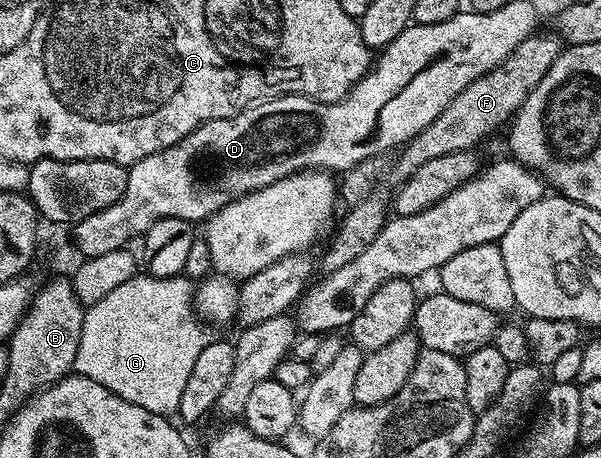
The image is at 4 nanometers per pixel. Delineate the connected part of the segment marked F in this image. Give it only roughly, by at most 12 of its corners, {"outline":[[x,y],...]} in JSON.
{"outline":[[526,38],[401,149],[397,181],[515,115],[562,51]]}

